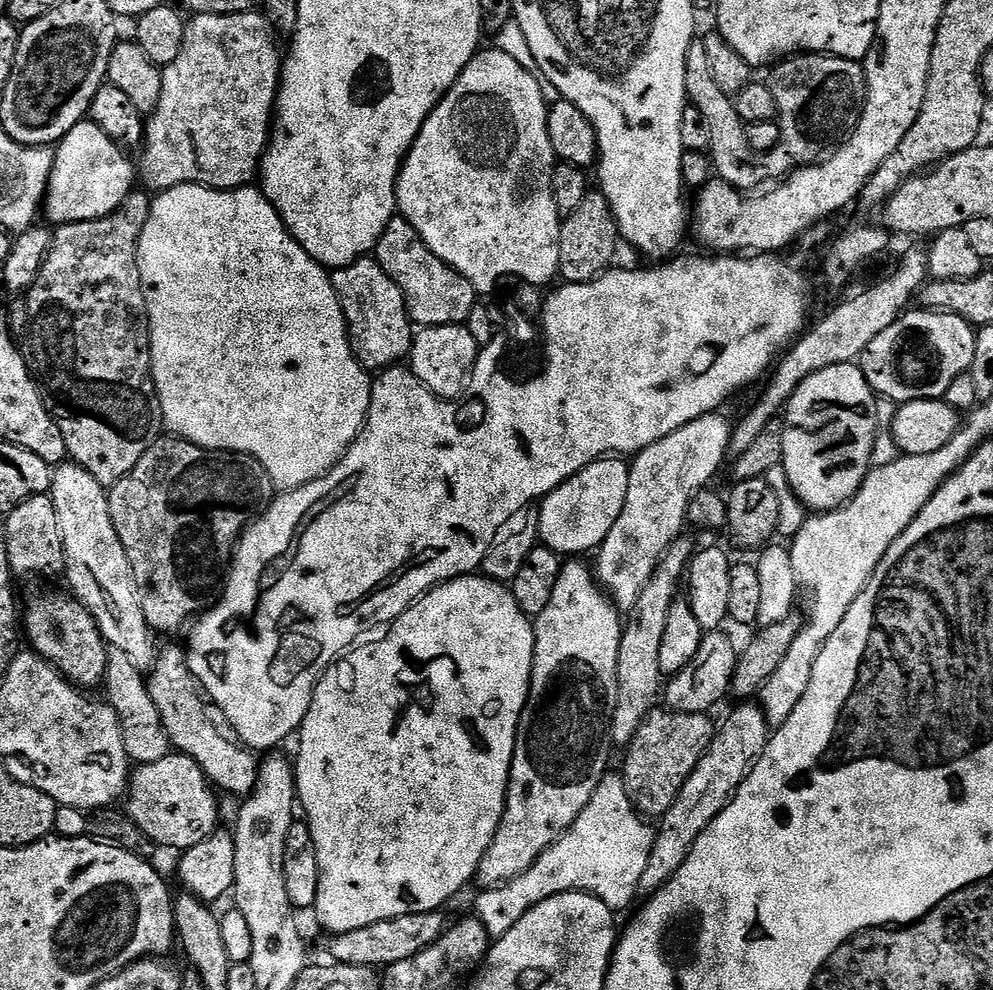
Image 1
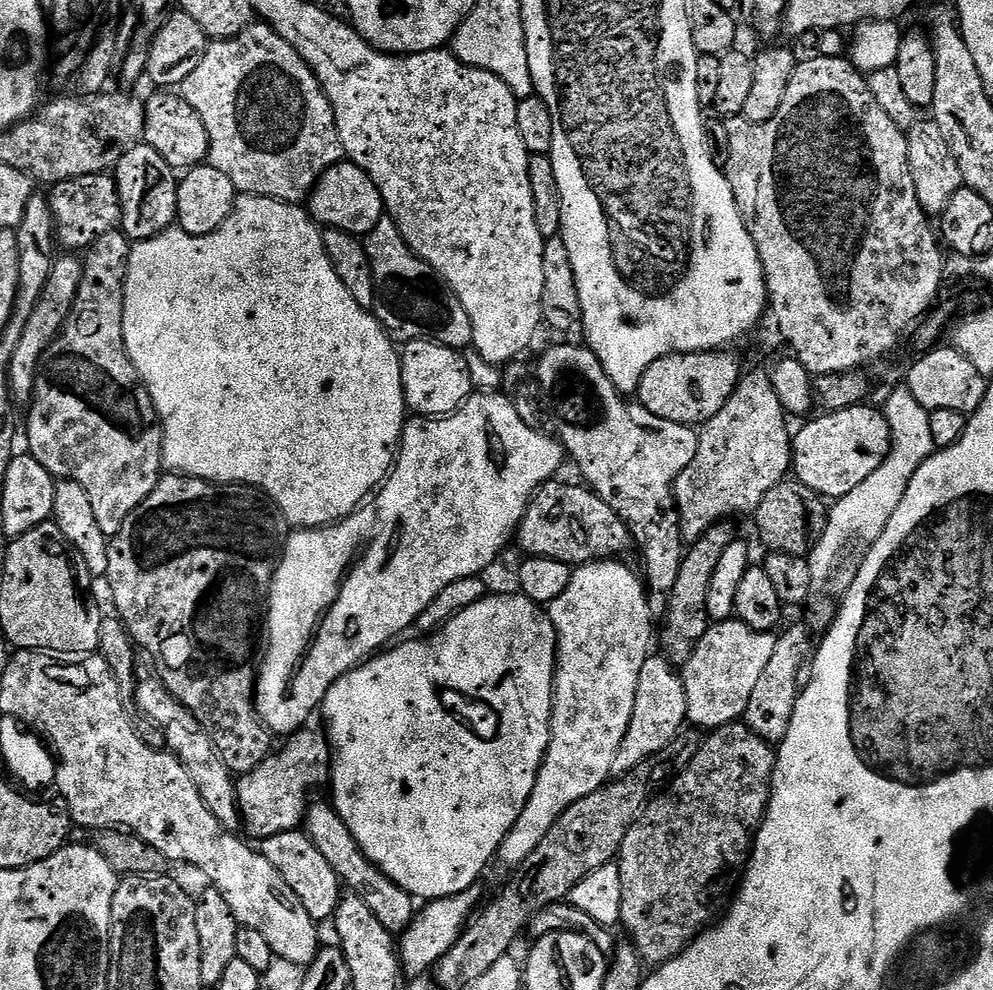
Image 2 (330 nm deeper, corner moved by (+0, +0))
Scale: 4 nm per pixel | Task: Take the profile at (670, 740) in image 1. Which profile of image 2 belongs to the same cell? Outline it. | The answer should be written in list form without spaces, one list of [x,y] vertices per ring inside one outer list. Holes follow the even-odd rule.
[[[743,722],[711,729],[701,739],[698,754],[694,754],[694,758],[690,758],[690,766],[686,766],[686,770],[682,770],[682,774],[674,777],[671,784],[667,785],[663,790],[657,791],[656,795],[648,801],[648,805],[644,807],[639,820],[632,825],[631,830],[626,834],[626,838],[622,838],[622,846],[618,857],[620,873],[622,874],[620,924],[623,927],[628,927],[627,939],[636,948],[637,954],[644,959],[645,965],[659,966],[668,960],[673,960],[678,953],[687,948],[700,935],[703,929],[709,927],[725,911],[730,900],[730,896],[724,893],[728,888],[728,879],[736,871],[737,875],[747,865],[748,858],[752,855],[756,832],[760,828],[760,823],[764,821],[764,815],[768,809],[768,800],[772,797],[772,775],[776,769],[776,754],[777,749],[773,745],[766,743],[758,734],[754,734],[754,730],[750,730],[747,724]]]

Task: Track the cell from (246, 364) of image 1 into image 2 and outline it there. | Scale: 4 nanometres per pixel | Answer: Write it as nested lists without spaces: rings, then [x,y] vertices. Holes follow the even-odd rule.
[[[240,194],[237,195],[236,205],[232,213],[213,233],[205,236],[191,236],[184,233],[180,227],[173,226],[154,238],[133,243],[128,253],[128,269],[124,279],[124,349],[128,351],[130,362],[134,366],[136,373],[139,374],[144,388],[150,394],[152,404],[156,407],[156,414],[160,418],[160,426],[164,430],[164,464],[167,467],[172,467],[169,469],[173,473],[197,476],[198,479],[210,480],[213,484],[247,484],[259,488],[269,500],[275,502],[285,521],[293,529],[327,528],[328,525],[335,524],[338,520],[345,520],[351,512],[356,511],[361,504],[365,503],[379,489],[388,473],[392,471],[400,446],[400,436],[404,433],[404,421],[406,419],[400,352],[392,337],[388,335],[388,331],[380,325],[375,315],[369,309],[358,306],[358,302],[354,302],[350,290],[346,290],[346,286],[342,286],[342,278],[338,278],[338,270],[334,270],[334,266],[326,254],[323,231],[300,204],[287,204],[281,200],[266,198],[265,196]]]

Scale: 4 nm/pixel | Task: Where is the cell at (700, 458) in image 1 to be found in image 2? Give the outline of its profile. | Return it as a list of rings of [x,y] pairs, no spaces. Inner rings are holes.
[[[613,558],[611,560],[596,560],[593,564],[579,565],[573,571],[570,586],[566,586],[566,590],[562,594],[558,594],[558,598],[554,598],[552,604],[547,605],[548,617],[552,619],[552,625],[556,631],[556,683],[552,693],[550,742],[548,743],[548,753],[544,755],[544,761],[541,762],[536,775],[536,785],[532,791],[532,797],[528,799],[528,805],[524,807],[522,814],[518,814],[518,822],[514,822],[512,830],[506,834],[506,838],[500,843],[499,850],[496,851],[495,863],[501,864],[502,867],[509,868],[509,870],[520,868],[522,862],[526,862],[526,858],[530,858],[530,854],[534,854],[534,850],[538,850],[538,842],[542,842],[542,838],[546,838],[546,834],[550,834],[554,822],[558,822],[558,818],[562,818],[562,814],[566,814],[566,810],[570,810],[570,806],[574,806],[574,802],[582,802],[582,798],[586,798],[586,794],[594,794],[594,790],[598,790],[603,784],[607,784],[609,780],[613,779],[614,758],[618,758],[618,746],[622,746],[622,738],[626,738],[626,730],[630,726],[630,718],[634,714],[634,698],[638,694],[638,674],[642,670],[642,666],[646,666],[649,655],[653,651],[652,640],[654,644],[654,632],[652,636],[654,617],[650,614],[645,581],[641,579],[638,572],[638,577],[636,577],[635,570],[627,568],[623,564],[624,562],[623,559]]]

